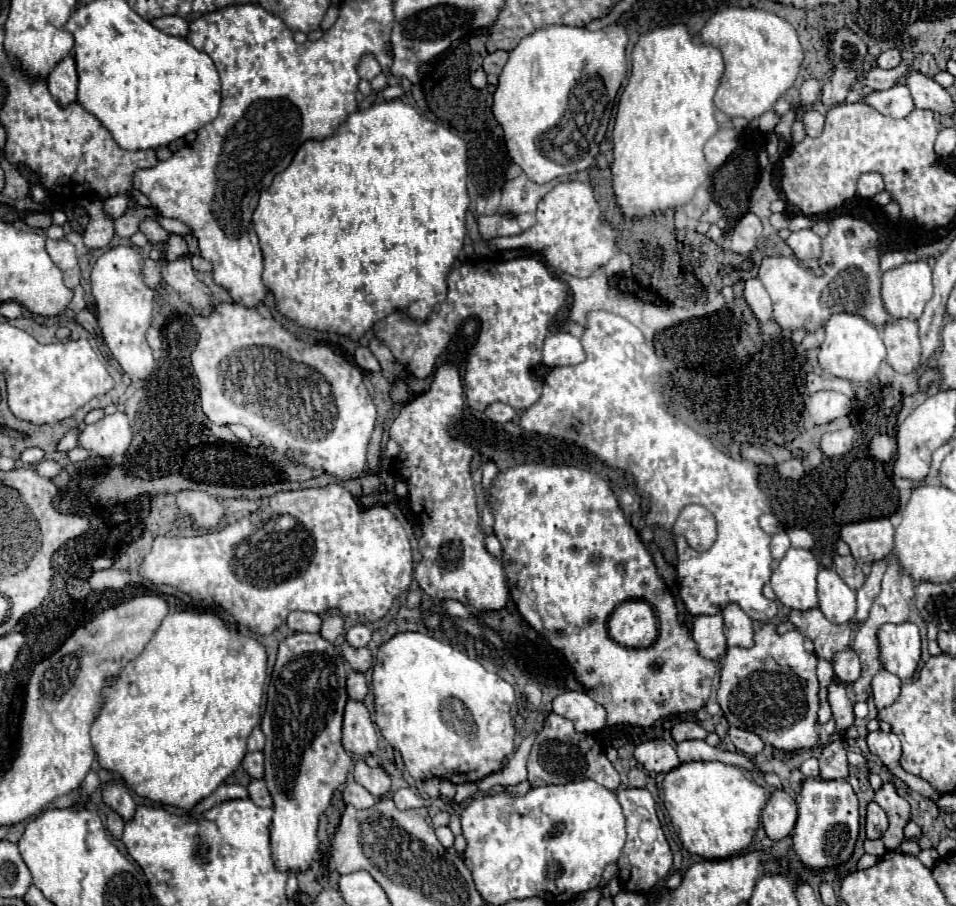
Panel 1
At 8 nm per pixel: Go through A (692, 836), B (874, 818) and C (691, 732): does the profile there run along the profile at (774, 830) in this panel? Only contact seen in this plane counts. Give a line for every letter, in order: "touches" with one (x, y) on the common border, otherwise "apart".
A: touches (763, 807)
B: apart
C: apart

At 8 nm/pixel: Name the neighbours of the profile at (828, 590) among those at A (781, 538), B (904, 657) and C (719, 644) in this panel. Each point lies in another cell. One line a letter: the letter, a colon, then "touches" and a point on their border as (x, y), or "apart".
A: apart
B: apart
C: apart

